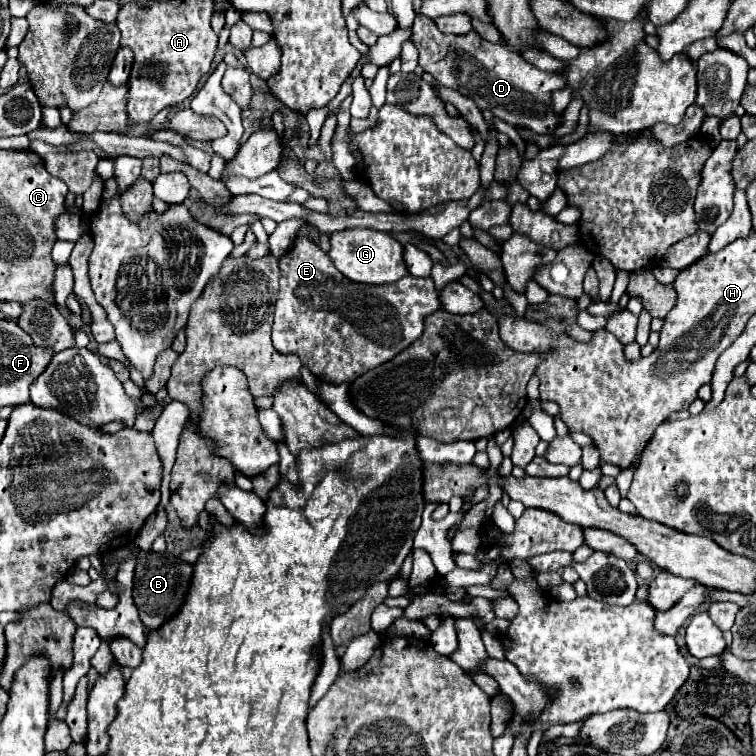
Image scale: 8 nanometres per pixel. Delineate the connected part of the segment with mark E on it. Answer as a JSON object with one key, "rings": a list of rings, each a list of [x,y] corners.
{"rings":[[[296,238],[280,262],[272,344],[282,354],[296,354],[322,382],[344,384],[392,360],[422,336],[424,318],[440,308],[432,278],[406,276],[394,284],[366,286],[344,278],[330,256],[312,240]]]}

